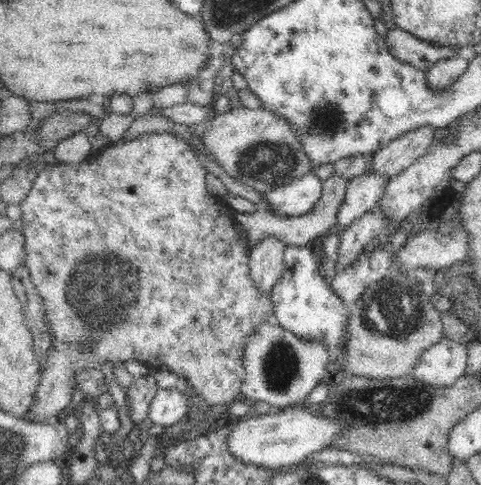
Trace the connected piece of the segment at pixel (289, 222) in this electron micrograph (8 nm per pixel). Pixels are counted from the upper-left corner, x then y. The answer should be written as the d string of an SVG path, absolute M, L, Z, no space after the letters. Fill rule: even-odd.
M332 173L323 181L323 192L316 206L302 216L288 217L282 214L273 215L268 210L259 209L253 213L236 213L236 233L244 239L248 252L265 236L274 236L282 239L286 246L315 246L325 234L331 232L338 216L338 208L344 200L348 179L338 173Z

